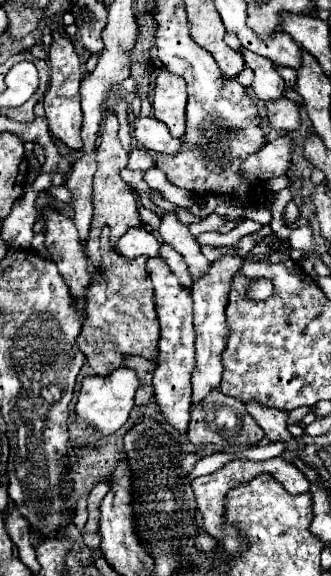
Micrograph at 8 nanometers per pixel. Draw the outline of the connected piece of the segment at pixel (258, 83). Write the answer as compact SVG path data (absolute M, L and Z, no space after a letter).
M242 48L242 56L244 56L244 62L254 70L252 92L256 94L256 98L262 100L264 104L270 100L280 100L286 84L278 76L278 72L272 68L272 62L268 58L256 56L244 48Z

